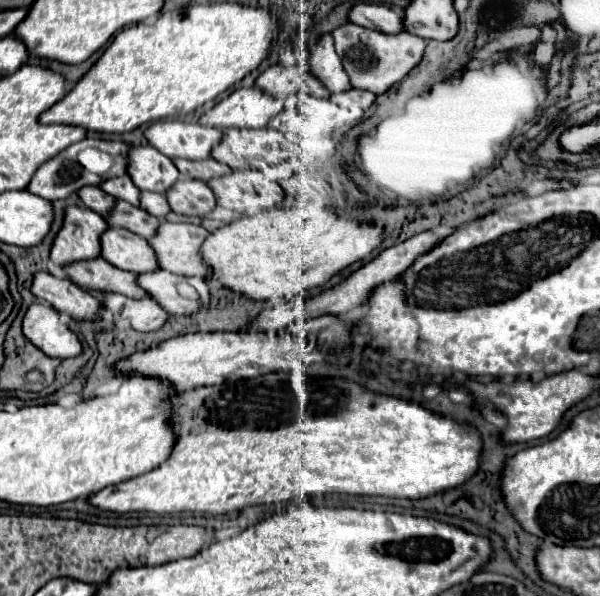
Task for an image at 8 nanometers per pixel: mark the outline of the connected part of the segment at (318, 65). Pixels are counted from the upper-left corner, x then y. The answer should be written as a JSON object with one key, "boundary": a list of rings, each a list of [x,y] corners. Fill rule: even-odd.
{"boundary":[[[322,36],[310,50],[308,56],[308,64],[312,74],[332,92],[332,94],[340,94],[352,88],[350,78],[332,46],[332,38],[330,36]]]}

